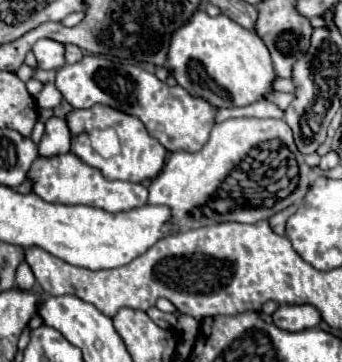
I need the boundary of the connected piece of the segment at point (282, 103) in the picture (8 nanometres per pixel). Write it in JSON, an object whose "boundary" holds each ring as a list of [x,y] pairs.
{"boundary":[[[272,91],[266,97],[266,100],[271,101],[272,103],[276,103],[280,109],[286,109],[290,103],[292,103],[292,99],[294,99],[294,95],[292,93],[281,93]]]}

